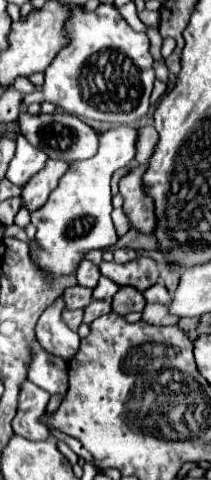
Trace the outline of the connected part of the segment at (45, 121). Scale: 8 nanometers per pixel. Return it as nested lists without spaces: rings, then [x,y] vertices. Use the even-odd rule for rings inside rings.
[[[61,110],[53,112],[53,114],[37,114],[31,116],[27,112],[21,112],[19,116],[19,124],[21,124],[21,134],[37,148],[45,150],[49,158],[53,160],[65,160],[65,162],[75,162],[75,160],[87,160],[91,156],[95,156],[99,140],[97,140],[97,132],[93,128],[89,128],[85,122],[81,122],[79,118],[65,114]]]

